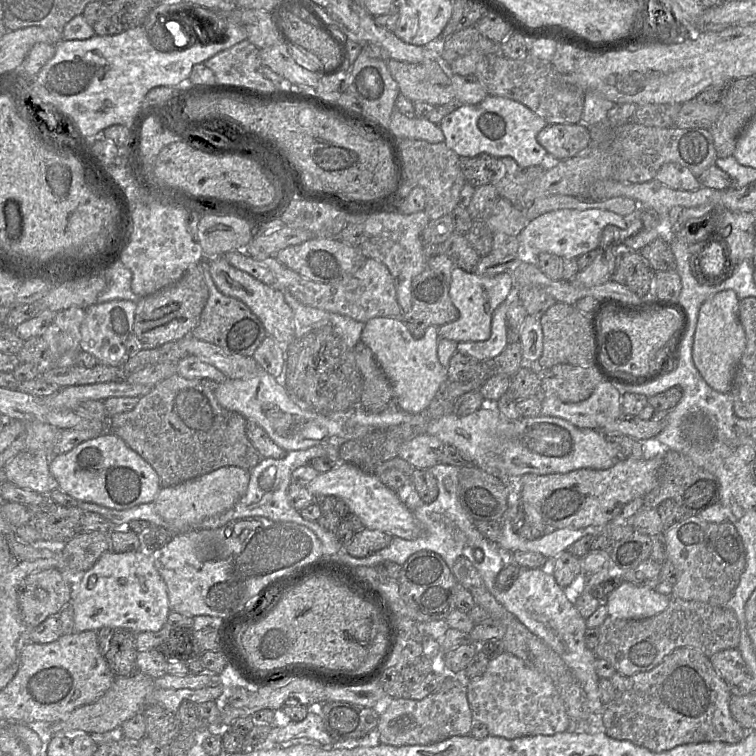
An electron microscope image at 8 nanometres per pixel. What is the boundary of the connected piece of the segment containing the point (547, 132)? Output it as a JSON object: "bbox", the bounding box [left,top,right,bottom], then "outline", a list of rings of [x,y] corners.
{"bbox":[537,124,591,161],"outline":[[[547,124],[537,135],[537,141],[556,161],[574,157],[591,143],[588,126],[576,124]]]}

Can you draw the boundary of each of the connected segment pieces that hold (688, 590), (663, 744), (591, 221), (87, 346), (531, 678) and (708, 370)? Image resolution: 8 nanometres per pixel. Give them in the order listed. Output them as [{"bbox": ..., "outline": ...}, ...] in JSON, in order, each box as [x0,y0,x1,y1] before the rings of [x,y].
[{"bbox":[663,516,746,607],"outline":[[[693,516],[663,533],[667,543],[667,560],[676,570],[676,583],[670,597],[725,607],[746,566],[746,550],[734,525],[729,521],[707,522]]]},{"bbox":[601,647,747,752],"outline":[[[692,647],[677,648],[653,669],[627,678],[621,697],[604,706],[601,729],[613,739],[627,740],[653,752],[665,752],[679,745],[700,742],[736,744],[742,741],[747,731],[731,715],[731,696],[729,685],[720,677],[707,656]]]},{"bbox":[518,209,630,259],"outline":[[[561,209],[540,215],[529,221],[518,235],[522,244],[522,252],[528,259],[539,253],[550,253],[561,258],[578,258],[584,253],[597,249],[603,230],[614,225],[621,229],[628,228],[630,218],[602,209]]]},{"bbox":[80,300,137,366],"outline":[[[113,300],[95,303],[85,309],[80,326],[80,349],[93,355],[98,363],[121,366],[126,359],[125,343],[133,331],[137,303],[128,300]]]},{"bbox":[466,653,571,739],"outline":[[[510,653],[490,660],[481,677],[466,680],[466,688],[473,722],[483,723],[492,736],[514,739],[571,730],[571,720],[551,679]]]},{"bbox":[692,290,746,393],"outline":[[[734,290],[720,291],[700,307],[692,348],[693,362],[707,384],[717,392],[730,393],[735,372],[746,348],[739,319],[739,298]]]}]

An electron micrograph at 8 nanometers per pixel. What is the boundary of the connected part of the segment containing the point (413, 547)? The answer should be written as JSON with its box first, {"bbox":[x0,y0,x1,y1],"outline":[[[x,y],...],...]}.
{"bbox":[331,464,508,595],"outline":[[[436,464],[428,470],[436,478],[438,494],[430,503],[422,502],[413,512],[421,528],[421,534],[412,540],[392,537],[391,542],[381,550],[363,558],[356,558],[348,554],[344,547],[331,557],[351,567],[375,567],[381,562],[392,561],[403,565],[412,554],[426,550],[437,553],[442,557],[447,566],[452,568],[458,557],[467,558],[481,575],[486,588],[493,595],[496,587],[496,577],[508,564],[506,554],[493,543],[486,539],[475,527],[474,520],[463,509],[458,497],[459,467],[450,464]]]}

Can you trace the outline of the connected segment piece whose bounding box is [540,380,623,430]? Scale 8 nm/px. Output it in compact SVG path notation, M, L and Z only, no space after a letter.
M602 380L590 397L581 402L565 403L555 396L542 396L540 416L558 417L581 429L600 430L623 414L620 400L619 390L612 383Z

